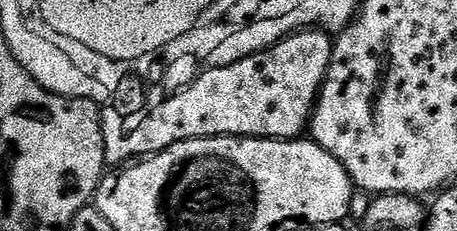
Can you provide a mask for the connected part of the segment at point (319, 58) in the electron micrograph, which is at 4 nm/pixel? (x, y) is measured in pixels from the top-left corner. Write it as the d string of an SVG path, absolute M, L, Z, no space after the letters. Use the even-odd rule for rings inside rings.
M319 27L301 29L300 32L292 33L286 39L274 43L274 47L259 50L258 55L250 55L250 59L230 63L230 67L204 70L189 85L175 90L153 109L128 113L123 117L118 110L105 108L100 115L103 160L112 165L119 161L132 163L137 159L150 157L153 153L161 153L166 147L179 141L199 137L273 137L276 141L297 140L303 134L300 132L309 128L316 99L328 77L333 44L333 38Z

